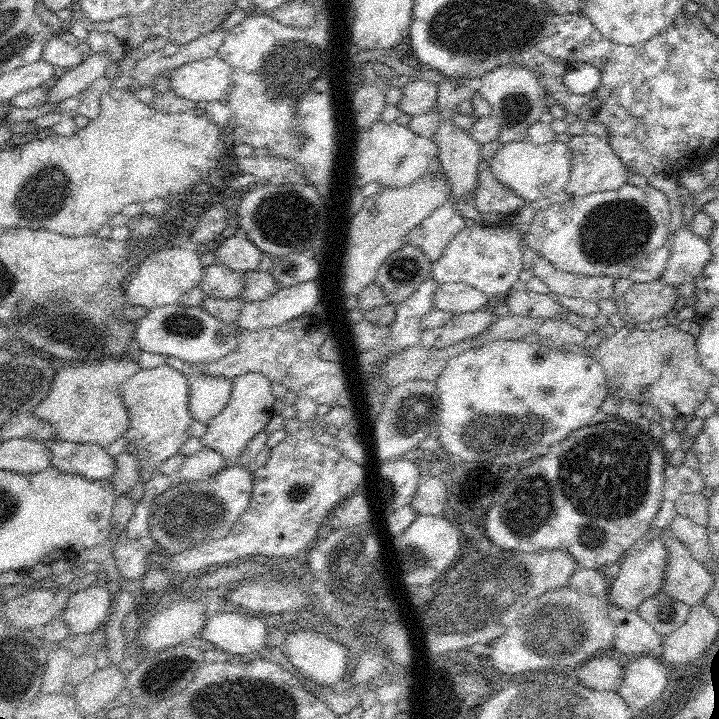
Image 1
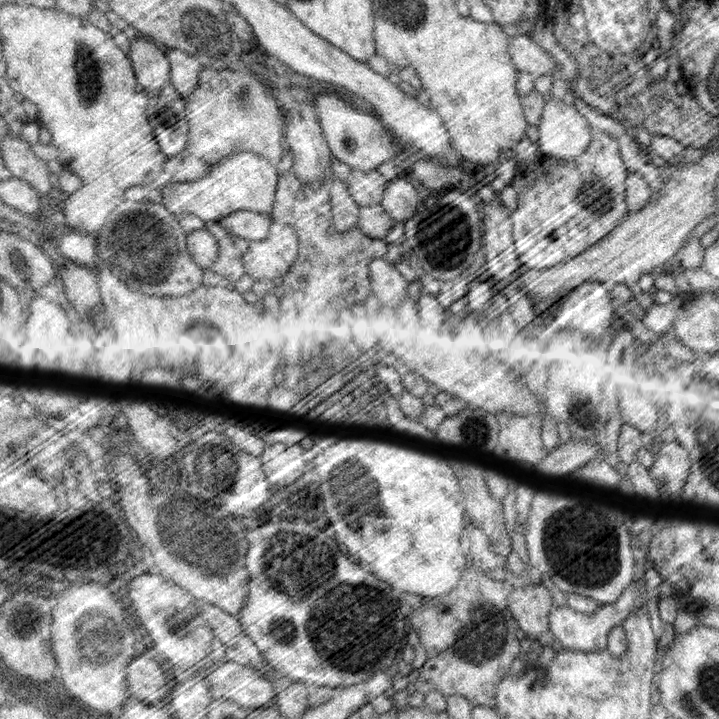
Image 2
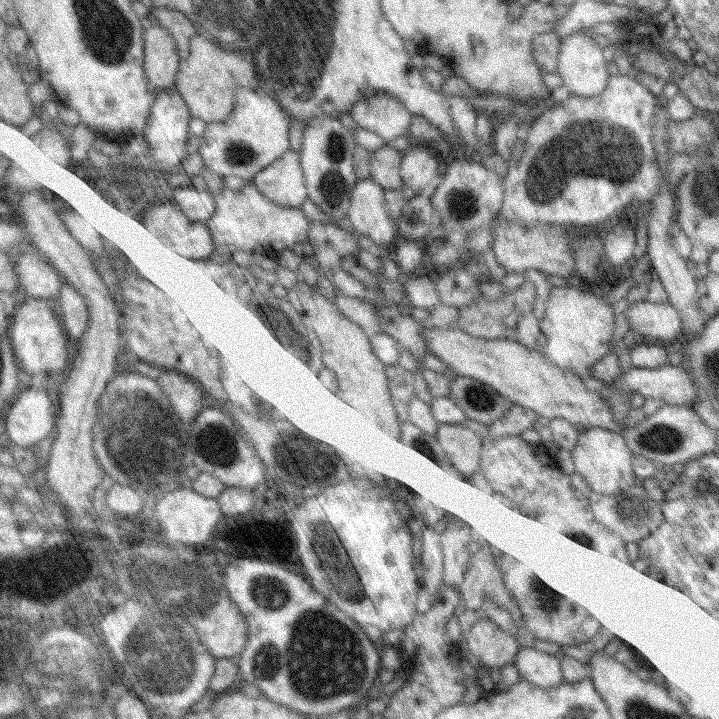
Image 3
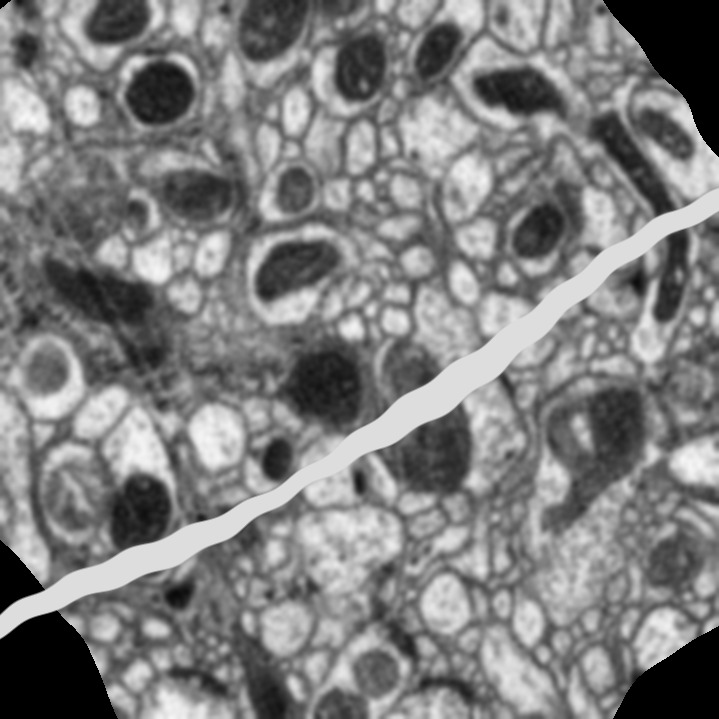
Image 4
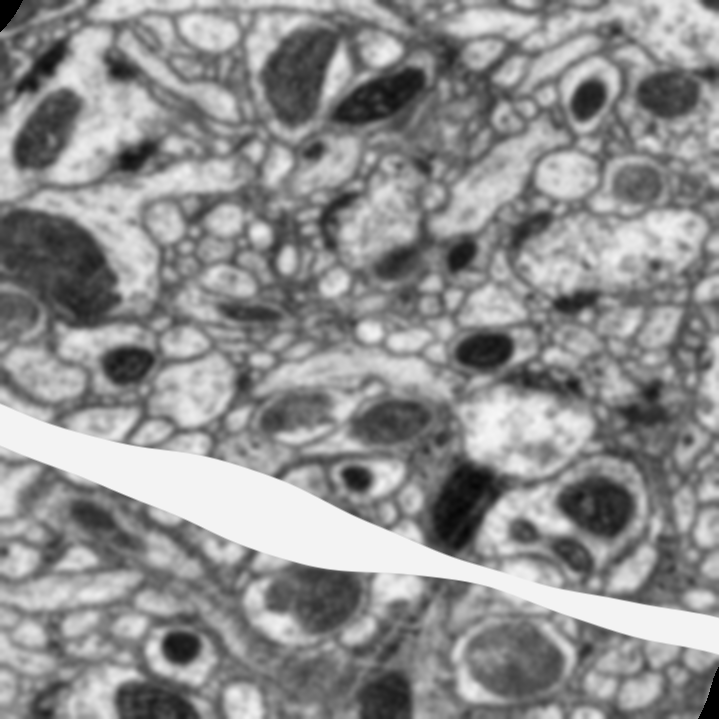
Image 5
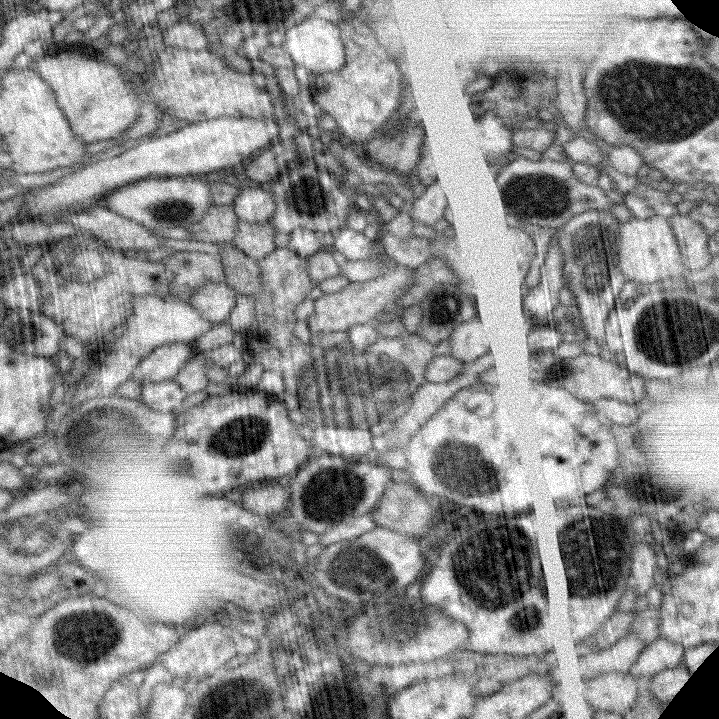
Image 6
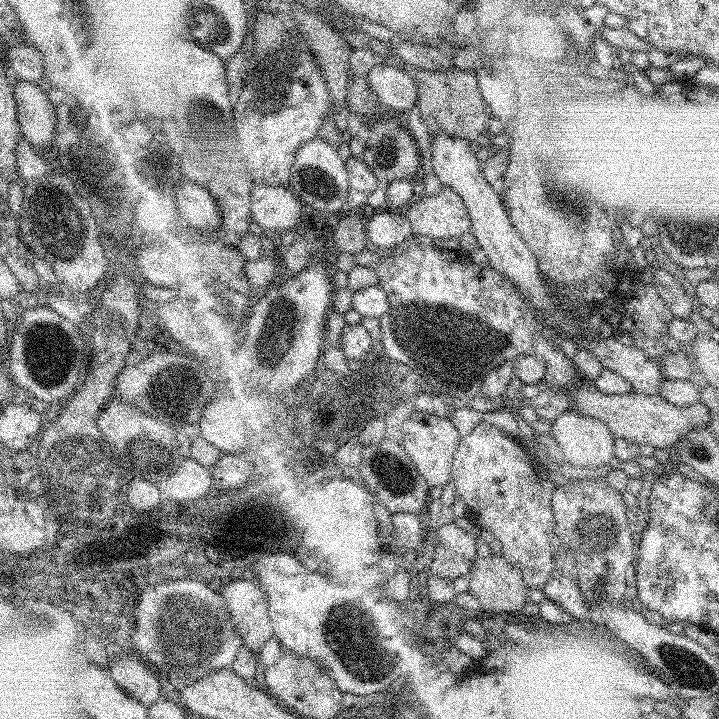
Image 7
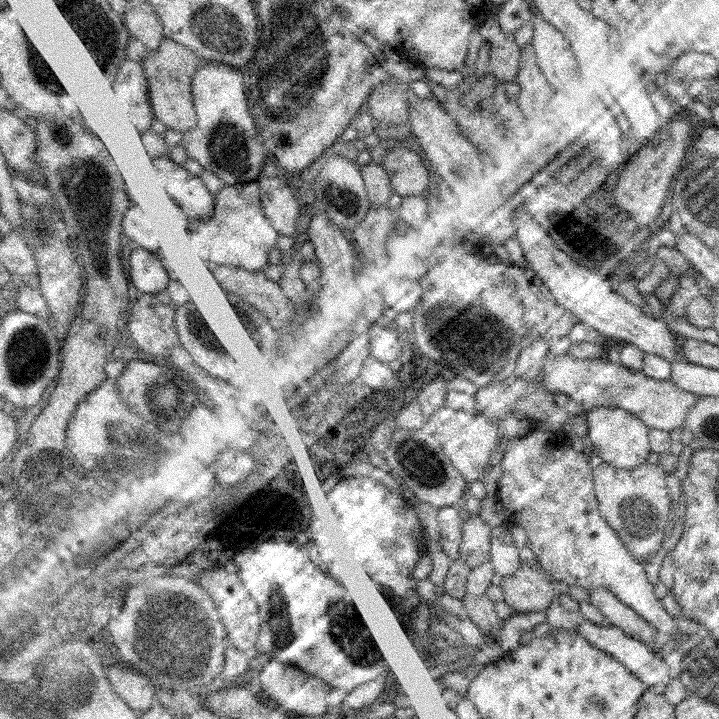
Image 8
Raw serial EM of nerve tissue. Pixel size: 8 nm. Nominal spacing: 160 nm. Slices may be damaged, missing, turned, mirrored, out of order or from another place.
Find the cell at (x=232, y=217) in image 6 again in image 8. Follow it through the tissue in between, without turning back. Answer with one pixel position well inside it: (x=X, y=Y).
(x=378, y=183)

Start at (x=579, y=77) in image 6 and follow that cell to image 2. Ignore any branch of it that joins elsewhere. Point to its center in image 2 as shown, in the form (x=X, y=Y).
(x=708, y=324)

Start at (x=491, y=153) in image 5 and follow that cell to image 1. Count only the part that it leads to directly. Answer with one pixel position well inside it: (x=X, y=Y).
(x=378, y=229)

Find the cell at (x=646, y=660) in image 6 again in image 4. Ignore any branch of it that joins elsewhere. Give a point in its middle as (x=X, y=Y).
(x=104, y=627)

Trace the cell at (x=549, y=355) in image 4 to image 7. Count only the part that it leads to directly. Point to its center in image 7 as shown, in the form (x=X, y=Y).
(x=445, y=216)

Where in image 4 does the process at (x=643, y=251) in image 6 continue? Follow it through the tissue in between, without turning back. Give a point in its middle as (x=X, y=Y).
(x=444, y=604)

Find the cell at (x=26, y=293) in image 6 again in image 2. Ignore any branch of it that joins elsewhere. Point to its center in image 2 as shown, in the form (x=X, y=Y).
(x=186, y=72)

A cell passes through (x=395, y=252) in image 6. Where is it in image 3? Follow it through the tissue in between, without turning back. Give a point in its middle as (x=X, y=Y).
(x=457, y=287)

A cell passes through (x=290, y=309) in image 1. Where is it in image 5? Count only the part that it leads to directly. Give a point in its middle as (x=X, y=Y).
(x=230, y=279)

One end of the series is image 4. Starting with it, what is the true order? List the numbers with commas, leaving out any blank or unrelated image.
4, 7, 8, 5, 3, 1, 2, 6

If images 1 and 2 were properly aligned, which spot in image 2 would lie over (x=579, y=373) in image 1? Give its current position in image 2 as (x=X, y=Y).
(x=437, y=562)

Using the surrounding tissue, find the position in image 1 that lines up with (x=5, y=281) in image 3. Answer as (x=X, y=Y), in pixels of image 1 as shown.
(x=181, y=660)

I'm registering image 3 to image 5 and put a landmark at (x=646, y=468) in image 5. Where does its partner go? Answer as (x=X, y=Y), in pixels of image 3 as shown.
(x=374, y=683)

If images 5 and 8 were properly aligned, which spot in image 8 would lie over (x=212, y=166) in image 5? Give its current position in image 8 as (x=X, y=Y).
(x=449, y=139)

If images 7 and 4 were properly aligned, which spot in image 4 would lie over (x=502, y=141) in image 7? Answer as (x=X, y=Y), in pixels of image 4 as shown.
(x=622, y=354)

